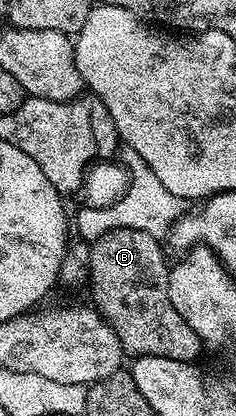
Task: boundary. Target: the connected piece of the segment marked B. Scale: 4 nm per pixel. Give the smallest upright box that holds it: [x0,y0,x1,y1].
[87,229,203,363]

